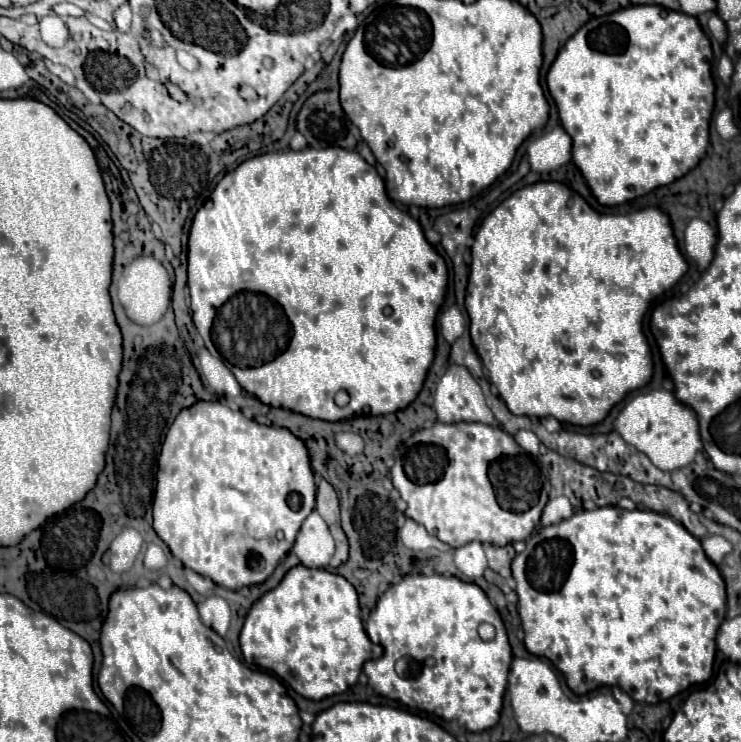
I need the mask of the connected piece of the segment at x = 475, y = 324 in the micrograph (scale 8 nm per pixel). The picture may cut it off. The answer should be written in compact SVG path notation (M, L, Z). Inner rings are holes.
M537 182L525 186L503 200L479 226L475 234L475 242L471 246L471 272L469 272L469 286L465 308L471 320L471 340L481 356L483 364L489 370L491 384L497 386L499 396L505 400L507 408L517 416L535 416L547 418L553 416L559 422L575 424L575 426L593 426L607 418L611 408L619 404L629 392L639 390L649 384L653 376L653 354L649 340L643 332L643 318L653 306L653 302L671 290L681 276L687 272L689 264L677 246L677 238L673 234L673 224L667 212L661 208L643 208L631 214L601 214L593 210L585 198L573 192L569 186L561 182Z

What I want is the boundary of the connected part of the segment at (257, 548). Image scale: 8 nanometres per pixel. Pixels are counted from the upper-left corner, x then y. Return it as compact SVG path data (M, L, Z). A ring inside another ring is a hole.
M205 400L183 408L171 424L159 456L153 530L189 570L229 590L263 584L273 574L279 560L291 550L301 522L313 508L315 478L309 450L305 442L287 428L261 426L245 418L239 410Z

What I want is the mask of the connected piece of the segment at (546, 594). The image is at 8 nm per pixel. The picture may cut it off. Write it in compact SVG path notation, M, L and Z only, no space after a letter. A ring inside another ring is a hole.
M603 506L595 510L575 512L571 518L561 520L559 524L541 528L535 536L531 536L527 540L527 548L515 556L511 570L517 582L515 590L519 590L519 616L525 632L527 650L535 656L547 658L563 674L567 686L575 694L587 694L599 686L617 686L623 692L627 692L635 702L655 704L659 700L667 700L687 690L693 684L701 684L711 678L713 660L717 652L715 634L719 624L725 620L725 582L717 566L711 564L711 560L707 560L707 554L699 544L699 538L691 536L683 528L683 524L679 524L677 520L671 520L671 516L651 512L651 510L623 510L619 506Z

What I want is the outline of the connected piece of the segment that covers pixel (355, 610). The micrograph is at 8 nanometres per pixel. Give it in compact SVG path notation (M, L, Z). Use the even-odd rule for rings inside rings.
M303 564L291 568L277 588L269 590L253 604L239 640L247 666L269 670L309 700L323 700L345 692L357 682L363 664L383 654L383 648L373 644L363 628L355 588L339 574L331 574L323 568L307 568Z

